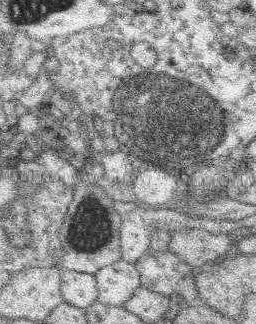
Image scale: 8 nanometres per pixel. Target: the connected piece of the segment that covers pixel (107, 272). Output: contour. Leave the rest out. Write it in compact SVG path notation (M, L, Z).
M116 261L102 267L95 273L95 277L99 287L99 302L111 306L123 306L141 285L137 268L126 261Z

